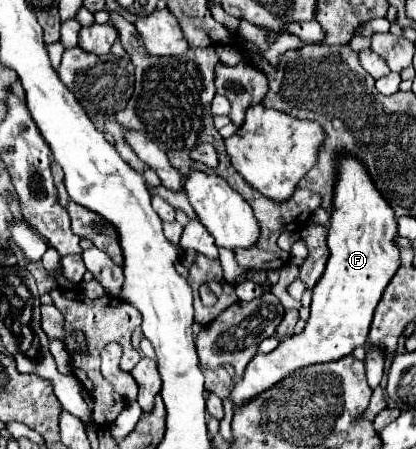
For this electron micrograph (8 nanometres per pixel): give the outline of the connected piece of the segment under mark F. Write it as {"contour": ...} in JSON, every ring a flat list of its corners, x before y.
{"contour":[[338,156,338,172,334,184,334,200,330,212,328,228,328,250,330,258,322,280,312,290,312,306,306,328,300,334,284,338,276,350,262,354,258,352,254,360,246,366,244,376,236,382,230,392,234,406,246,404,254,396,270,390,278,380,286,378,290,372,312,364,324,364,340,360,352,354,354,348,364,346,372,322,376,304,382,298,384,288,392,280,400,264,400,250,396,244,398,224,394,210,386,204,386,198,374,188,370,172,358,156]]}

